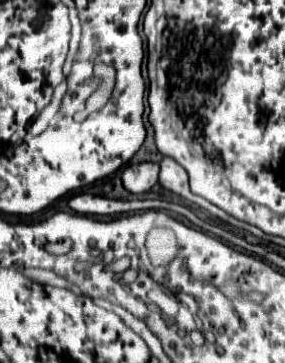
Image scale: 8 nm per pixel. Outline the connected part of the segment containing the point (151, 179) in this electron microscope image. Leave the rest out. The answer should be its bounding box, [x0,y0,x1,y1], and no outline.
[122,163,158,193]

